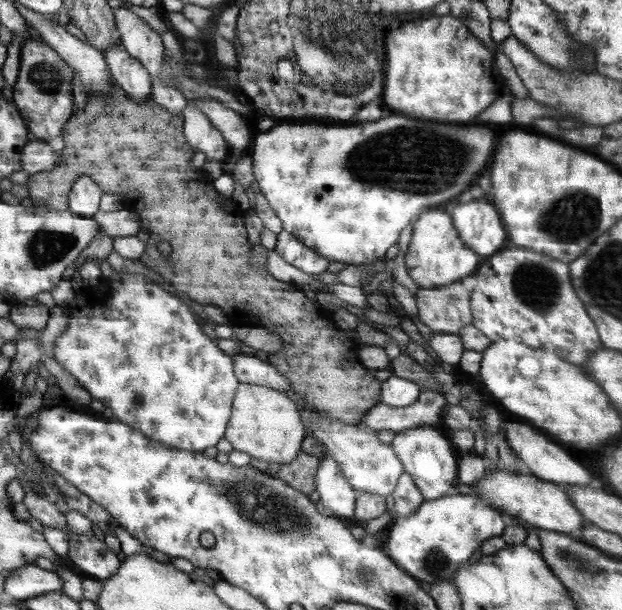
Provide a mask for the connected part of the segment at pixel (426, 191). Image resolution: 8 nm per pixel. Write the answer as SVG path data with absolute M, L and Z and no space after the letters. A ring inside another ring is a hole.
M400 113L377 123L351 125L351 129L347 125L273 125L266 132L255 133L250 158L257 180L255 186L283 222L284 231L329 262L341 262L347 266L371 265L386 258L387 249L399 243L399 233L409 227L425 207L441 207L441 203L465 195L469 187L477 187L477 179L481 179L481 175L492 166L499 131L504 129L485 125L477 127L473 123L443 125L419 121Z

